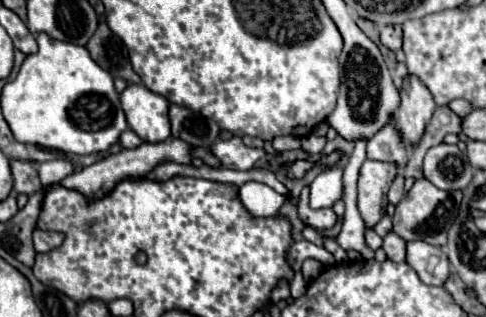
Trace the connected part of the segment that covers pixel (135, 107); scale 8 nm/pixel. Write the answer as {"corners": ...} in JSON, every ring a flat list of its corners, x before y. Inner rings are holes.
{"corners":[[127,85,121,93,121,107,129,127,147,143,161,143,169,139,169,103,165,97,145,89,145,85]]}

